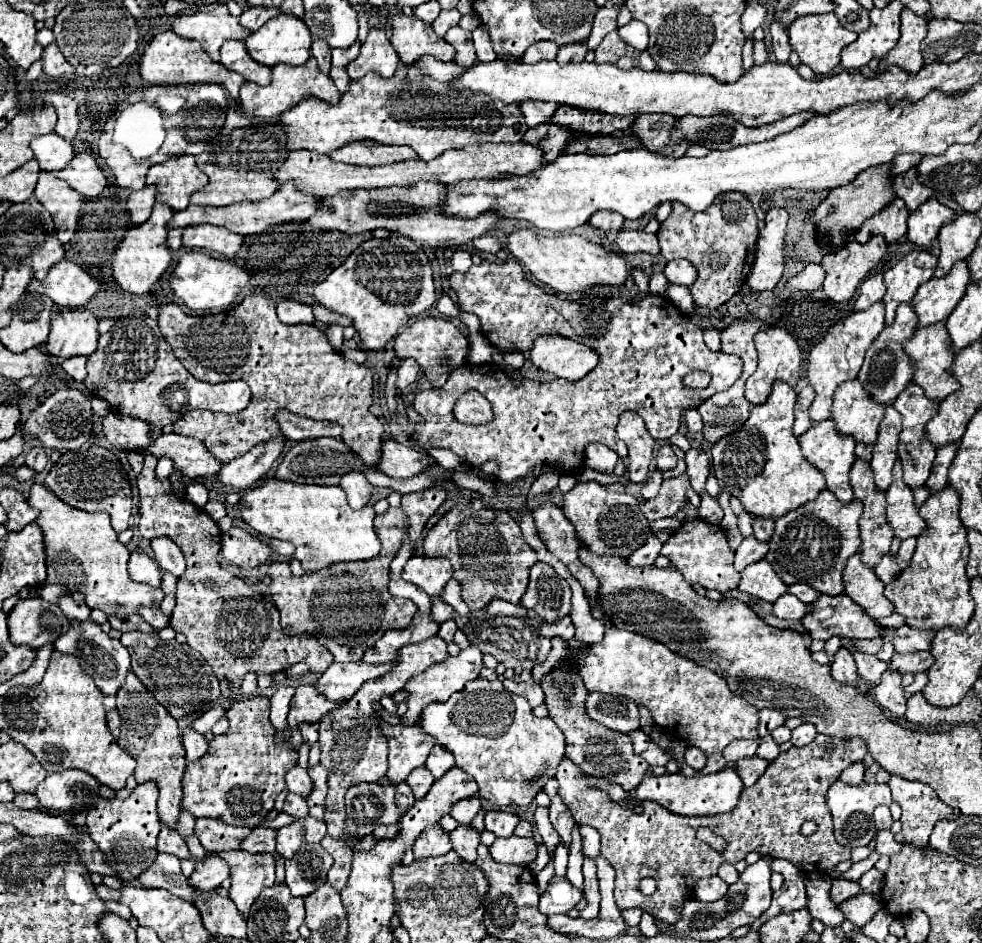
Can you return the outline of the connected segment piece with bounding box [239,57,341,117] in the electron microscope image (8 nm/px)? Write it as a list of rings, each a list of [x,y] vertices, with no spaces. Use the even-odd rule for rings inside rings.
[[[309,57],[309,61],[305,65],[299,65],[299,67],[287,65],[287,63],[275,65],[273,67],[273,79],[269,85],[255,85],[249,81],[245,87],[241,87],[239,105],[243,107],[245,113],[257,115],[257,117],[279,117],[281,113],[289,111],[293,105],[297,105],[305,97],[317,97],[317,99],[323,99],[323,101],[333,105],[341,99],[341,93],[335,87],[333,79],[317,67],[317,61],[313,57]]]

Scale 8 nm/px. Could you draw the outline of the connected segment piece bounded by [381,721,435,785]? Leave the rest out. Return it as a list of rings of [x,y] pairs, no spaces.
[[[381,721],[381,729],[385,729],[385,737],[389,741],[389,771],[387,777],[391,779],[391,783],[399,783],[405,781],[407,775],[415,769],[421,767],[429,755],[429,751],[435,747],[435,739],[423,731],[421,725],[387,725],[385,721]]]

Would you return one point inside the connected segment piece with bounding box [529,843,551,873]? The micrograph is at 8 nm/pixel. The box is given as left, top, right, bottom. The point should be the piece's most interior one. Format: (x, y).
(543, 855)

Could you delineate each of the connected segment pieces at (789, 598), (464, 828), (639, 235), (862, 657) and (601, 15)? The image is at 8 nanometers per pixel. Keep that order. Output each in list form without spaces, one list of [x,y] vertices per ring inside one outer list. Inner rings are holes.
[[[785,593],[781,595],[777,601],[775,601],[775,615],[781,617],[781,619],[803,619],[807,613],[809,613],[811,605],[803,603],[801,599],[797,599],[795,595],[791,593]]]
[[[459,825],[451,835],[453,851],[463,859],[473,863],[477,859],[477,845],[479,845],[479,833],[471,829],[471,825]]]
[[[619,231],[615,241],[623,253],[645,252],[651,255],[659,253],[656,234],[645,233],[645,231]]]
[[[855,651],[853,657],[855,657],[855,663],[857,663],[857,671],[859,671],[859,675],[861,675],[865,681],[873,683],[873,685],[879,683],[881,673],[889,667],[889,663],[879,661],[875,655],[867,655],[867,653],[859,653],[859,651]]]
[[[599,7],[599,11],[597,11],[595,17],[593,17],[591,35],[589,35],[589,39],[587,39],[587,47],[589,47],[589,49],[595,49],[595,47],[601,43],[601,39],[615,29],[613,23],[617,23],[617,13],[619,13],[617,7],[611,7],[611,9]]]

